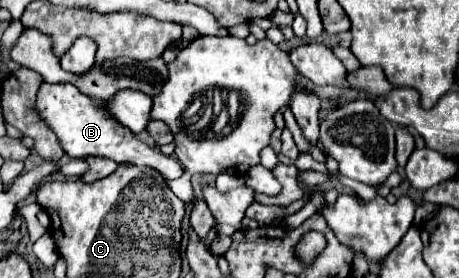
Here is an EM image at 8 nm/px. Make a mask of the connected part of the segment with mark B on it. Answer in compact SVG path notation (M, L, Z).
M42 82L34 108L38 110L38 116L46 122L46 126L56 134L62 150L70 158L100 156L100 158L110 158L114 162L134 162L138 166L152 166L160 170L166 180L174 180L182 174L182 166L176 158L164 156L160 148L140 142L130 130L114 122L114 118L110 118L102 110L102 104L104 104L102 100L92 100L84 96L74 84Z

